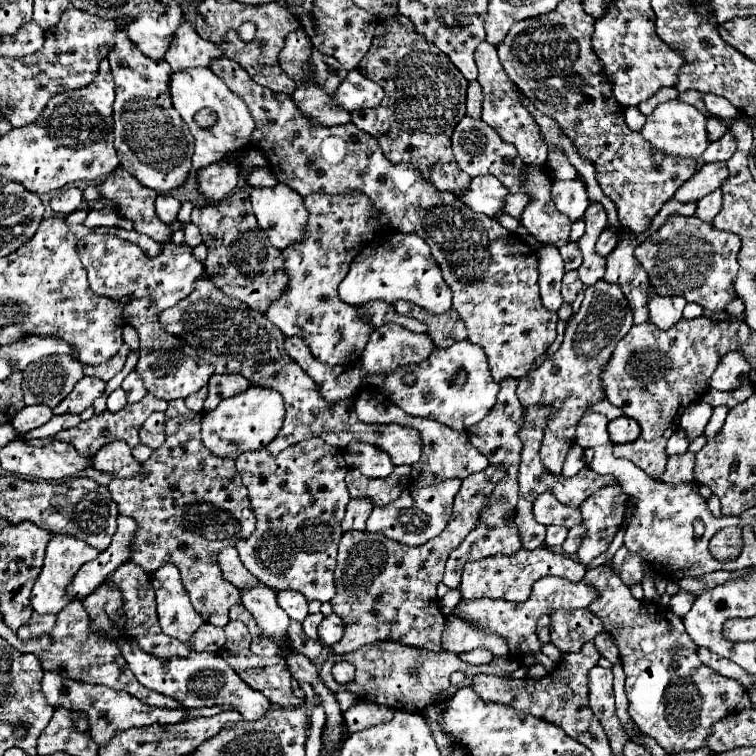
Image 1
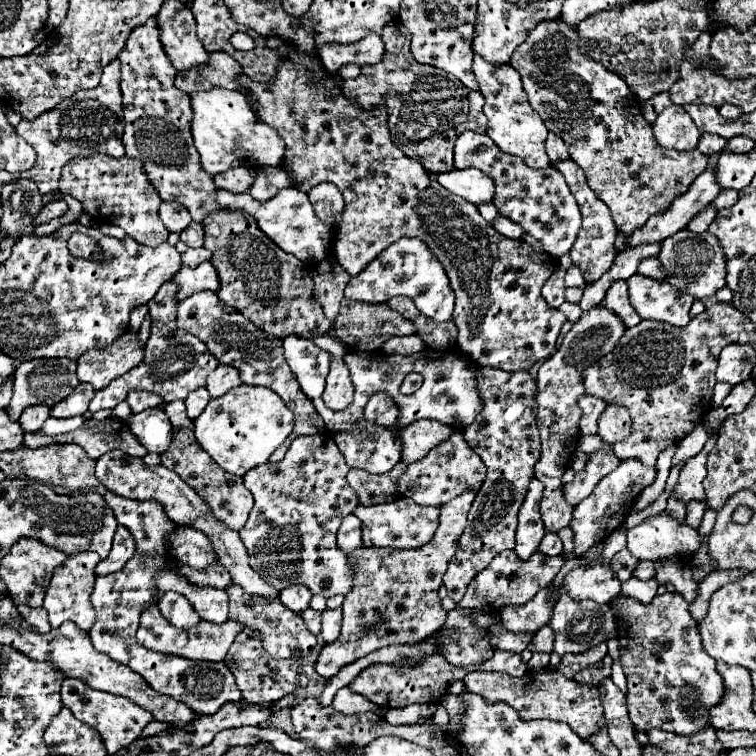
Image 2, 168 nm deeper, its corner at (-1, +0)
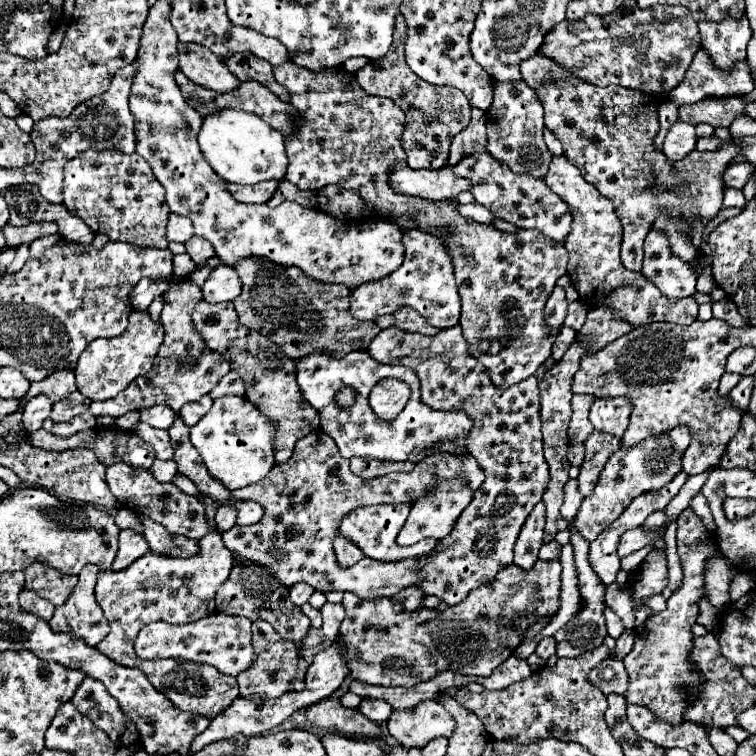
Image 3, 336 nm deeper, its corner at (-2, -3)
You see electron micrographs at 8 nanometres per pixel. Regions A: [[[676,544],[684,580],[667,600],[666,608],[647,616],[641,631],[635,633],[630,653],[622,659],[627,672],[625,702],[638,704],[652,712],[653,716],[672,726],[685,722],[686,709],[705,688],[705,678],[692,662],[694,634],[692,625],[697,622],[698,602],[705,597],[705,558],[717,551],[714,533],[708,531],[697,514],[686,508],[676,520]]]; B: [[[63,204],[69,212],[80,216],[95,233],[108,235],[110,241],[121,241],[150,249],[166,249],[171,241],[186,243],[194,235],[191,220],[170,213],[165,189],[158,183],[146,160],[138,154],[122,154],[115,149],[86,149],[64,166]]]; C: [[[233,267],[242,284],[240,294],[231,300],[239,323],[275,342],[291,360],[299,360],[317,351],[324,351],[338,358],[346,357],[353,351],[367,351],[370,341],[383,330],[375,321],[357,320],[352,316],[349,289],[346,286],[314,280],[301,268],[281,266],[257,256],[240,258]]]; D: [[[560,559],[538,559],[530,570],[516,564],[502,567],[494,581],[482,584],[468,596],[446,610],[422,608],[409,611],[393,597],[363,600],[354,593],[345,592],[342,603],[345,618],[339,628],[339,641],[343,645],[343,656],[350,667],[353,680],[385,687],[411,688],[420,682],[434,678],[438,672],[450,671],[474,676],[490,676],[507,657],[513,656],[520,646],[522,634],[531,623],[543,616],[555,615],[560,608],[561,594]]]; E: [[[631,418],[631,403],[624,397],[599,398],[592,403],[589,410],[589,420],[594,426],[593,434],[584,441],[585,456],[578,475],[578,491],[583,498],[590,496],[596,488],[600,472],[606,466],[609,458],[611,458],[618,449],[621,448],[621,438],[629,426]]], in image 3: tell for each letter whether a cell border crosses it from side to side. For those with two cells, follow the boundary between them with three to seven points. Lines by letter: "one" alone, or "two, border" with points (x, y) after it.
A: one
B: two, border (170, 213), (167, 216), (165, 225), (165, 237), (169, 242)
C: one
D: one
E: two, border (594, 429), (609, 433), (620, 439)

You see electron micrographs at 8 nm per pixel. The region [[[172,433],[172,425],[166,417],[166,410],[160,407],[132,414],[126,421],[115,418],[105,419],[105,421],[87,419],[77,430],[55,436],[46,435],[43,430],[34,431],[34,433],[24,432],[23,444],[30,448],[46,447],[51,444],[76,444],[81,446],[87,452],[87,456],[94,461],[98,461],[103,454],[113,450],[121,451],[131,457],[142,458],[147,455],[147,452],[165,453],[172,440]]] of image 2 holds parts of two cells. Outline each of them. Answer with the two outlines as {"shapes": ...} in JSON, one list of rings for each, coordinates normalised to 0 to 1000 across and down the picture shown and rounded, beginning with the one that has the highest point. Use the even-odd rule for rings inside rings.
{"shapes":[[[[216,538],[175,548],[167,562],[197,599],[216,601],[224,593],[229,567]]],[[[124,553],[115,554],[102,569],[73,577],[61,575],[61,573],[57,573],[57,569],[45,570],[45,573],[32,571],[30,587],[40,593],[61,591],[67,587],[101,587],[107,590],[108,594],[115,598],[115,603],[124,607],[124,610],[130,610],[136,601],[149,595],[156,595],[173,604],[181,606],[192,604],[196,598],[194,594],[187,589],[185,583],[183,583],[181,578],[171,570],[167,557],[152,553],[139,554],[139,557],[130,557]]]]}

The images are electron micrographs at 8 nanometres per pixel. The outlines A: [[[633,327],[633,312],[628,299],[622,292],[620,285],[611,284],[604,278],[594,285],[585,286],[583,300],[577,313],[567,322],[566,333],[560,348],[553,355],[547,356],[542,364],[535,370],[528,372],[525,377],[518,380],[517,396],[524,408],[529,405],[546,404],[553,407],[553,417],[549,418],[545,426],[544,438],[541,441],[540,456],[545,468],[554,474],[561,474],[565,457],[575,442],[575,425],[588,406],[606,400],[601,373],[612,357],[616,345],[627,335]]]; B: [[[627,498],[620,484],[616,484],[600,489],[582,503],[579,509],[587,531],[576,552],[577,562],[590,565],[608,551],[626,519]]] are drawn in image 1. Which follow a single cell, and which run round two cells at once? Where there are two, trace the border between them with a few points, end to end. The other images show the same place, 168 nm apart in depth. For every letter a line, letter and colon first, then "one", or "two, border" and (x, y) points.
A: one
B: one

